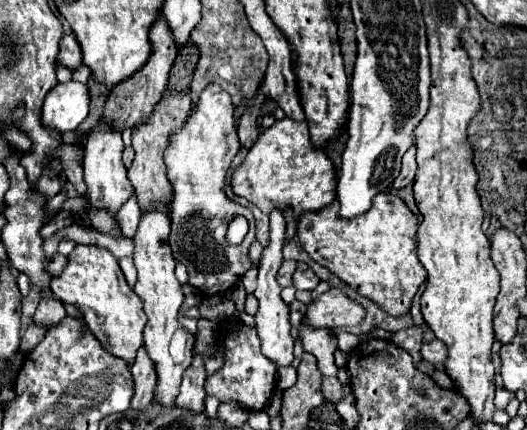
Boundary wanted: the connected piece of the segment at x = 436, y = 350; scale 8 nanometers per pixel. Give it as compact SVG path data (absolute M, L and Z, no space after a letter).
M432 340L432 342L424 344L424 346L422 346L422 356L424 356L424 360L428 360L428 362L432 362L432 364L442 364L442 362L448 358L446 346L444 346L444 342L440 342L440 340Z

